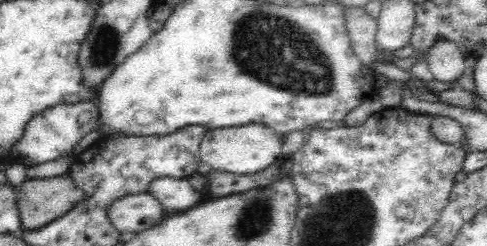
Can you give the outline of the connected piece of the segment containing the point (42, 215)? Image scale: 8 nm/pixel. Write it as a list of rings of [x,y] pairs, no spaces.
[[[68,173],[50,178],[28,178],[16,188],[16,203],[20,212],[22,229],[37,229],[45,226],[48,222],[69,212],[85,197],[85,192],[75,186]]]

